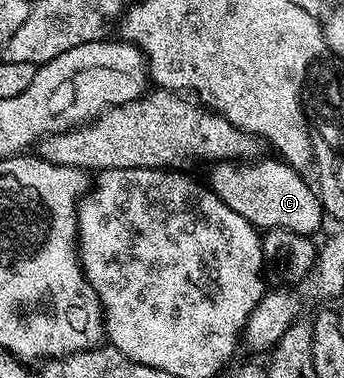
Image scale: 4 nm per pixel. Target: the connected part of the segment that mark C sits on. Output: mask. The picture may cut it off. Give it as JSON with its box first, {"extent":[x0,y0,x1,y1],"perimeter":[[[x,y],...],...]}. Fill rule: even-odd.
{"extent":[208,157,324,236],"perimeter":[[[259,157],[257,160],[215,162],[209,167],[208,185],[220,196],[232,212],[240,212],[259,231],[291,230],[297,234],[314,236],[322,226],[324,211],[317,189],[302,179],[303,175],[277,157]]]}

